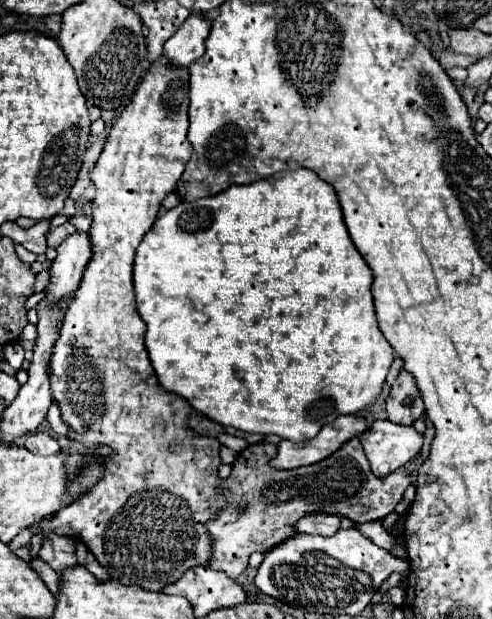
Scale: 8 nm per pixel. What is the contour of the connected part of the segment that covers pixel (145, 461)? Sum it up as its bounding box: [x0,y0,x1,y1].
[38,55,224,591]

